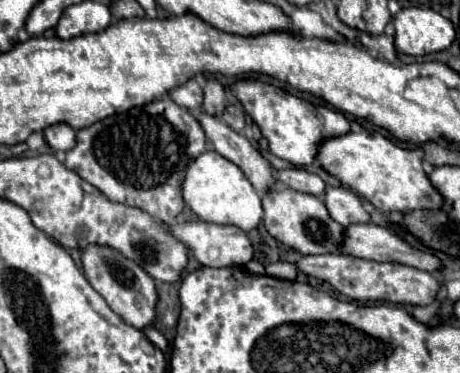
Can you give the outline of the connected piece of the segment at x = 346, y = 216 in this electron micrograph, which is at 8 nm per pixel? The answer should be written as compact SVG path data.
M326 187L322 201L334 221L340 225L350 225L350 223L368 223L370 215L364 211L360 197L352 193L350 189L344 187Z

